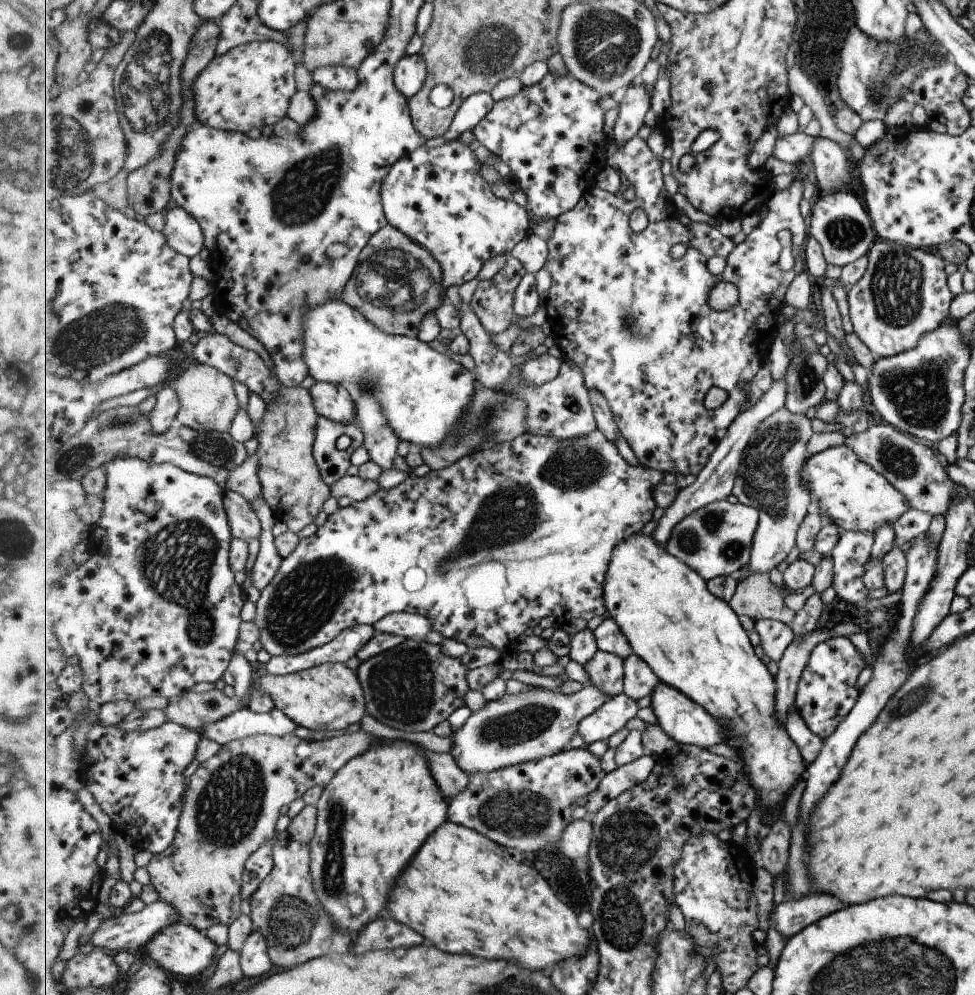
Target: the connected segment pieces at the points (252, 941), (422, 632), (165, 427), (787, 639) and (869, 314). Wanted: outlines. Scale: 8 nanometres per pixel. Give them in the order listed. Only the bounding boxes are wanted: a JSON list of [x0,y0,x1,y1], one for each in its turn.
[[240,931,274,978],[374,611,434,640],[149,385,181,434],[752,619,796,664],[846,238,953,359]]

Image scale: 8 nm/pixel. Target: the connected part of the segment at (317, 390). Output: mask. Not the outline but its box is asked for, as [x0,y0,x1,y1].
[310,381,358,425]

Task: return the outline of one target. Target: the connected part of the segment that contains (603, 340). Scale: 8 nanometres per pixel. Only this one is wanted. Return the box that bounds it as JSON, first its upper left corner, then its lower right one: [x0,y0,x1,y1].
[544,136,806,478]

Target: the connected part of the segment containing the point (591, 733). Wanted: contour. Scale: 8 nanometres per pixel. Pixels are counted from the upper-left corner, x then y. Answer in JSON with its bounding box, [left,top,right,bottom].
[578,693,640,745]

